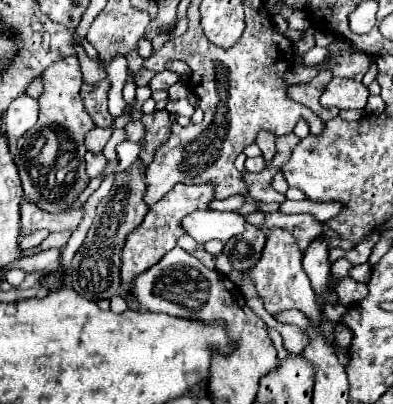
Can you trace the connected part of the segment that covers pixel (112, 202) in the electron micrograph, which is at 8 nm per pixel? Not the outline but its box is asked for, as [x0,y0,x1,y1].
[71,159,147,301]

